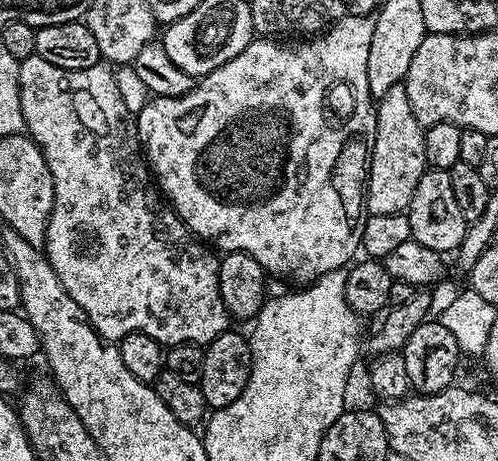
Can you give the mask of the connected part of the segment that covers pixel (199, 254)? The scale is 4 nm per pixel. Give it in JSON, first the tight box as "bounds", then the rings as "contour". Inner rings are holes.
{"bounds":[19,53,229,345],"contour":[[[34,53],[20,62],[19,92],[21,93],[21,113],[26,134],[30,135],[47,162],[49,173],[53,173],[53,209],[47,226],[45,240],[45,254],[49,265],[53,265],[53,273],[61,277],[61,285],[65,285],[65,293],[81,305],[87,315],[87,320],[95,327],[95,331],[104,340],[118,341],[129,333],[145,333],[164,345],[176,343],[197,343],[206,345],[214,341],[223,331],[228,330],[229,316],[225,305],[221,301],[219,292],[219,259],[214,250],[206,251],[204,244],[192,235],[183,224],[182,219],[165,202],[164,196],[157,190],[149,164],[141,150],[139,142],[139,128],[133,113],[125,105],[121,97],[121,89],[115,80],[115,71],[110,66],[100,65],[89,69],[57,69],[57,65],[49,65]]]}

